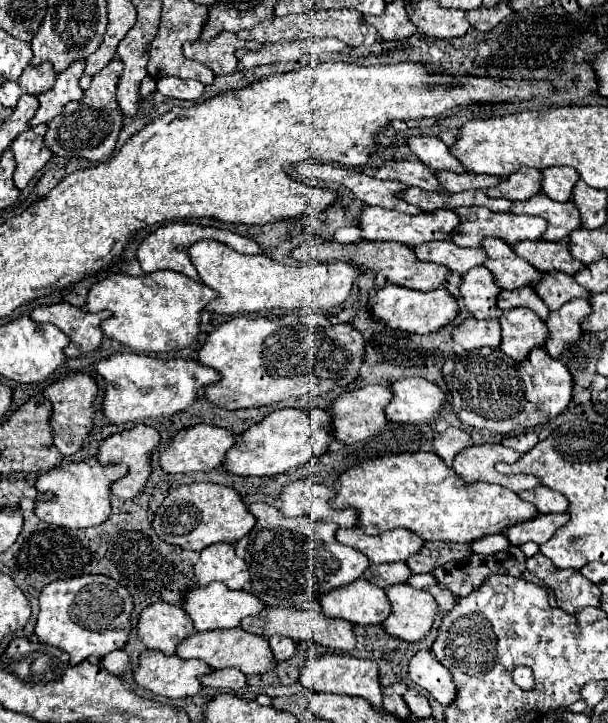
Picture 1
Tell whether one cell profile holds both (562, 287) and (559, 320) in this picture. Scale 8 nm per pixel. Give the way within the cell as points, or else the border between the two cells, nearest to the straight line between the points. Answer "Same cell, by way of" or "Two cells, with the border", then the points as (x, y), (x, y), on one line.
Two cells, with the border (551, 312), (557, 311), (560, 307), (562, 307), (564, 303), (567, 303), (570, 299), (582, 298), (588, 300)

